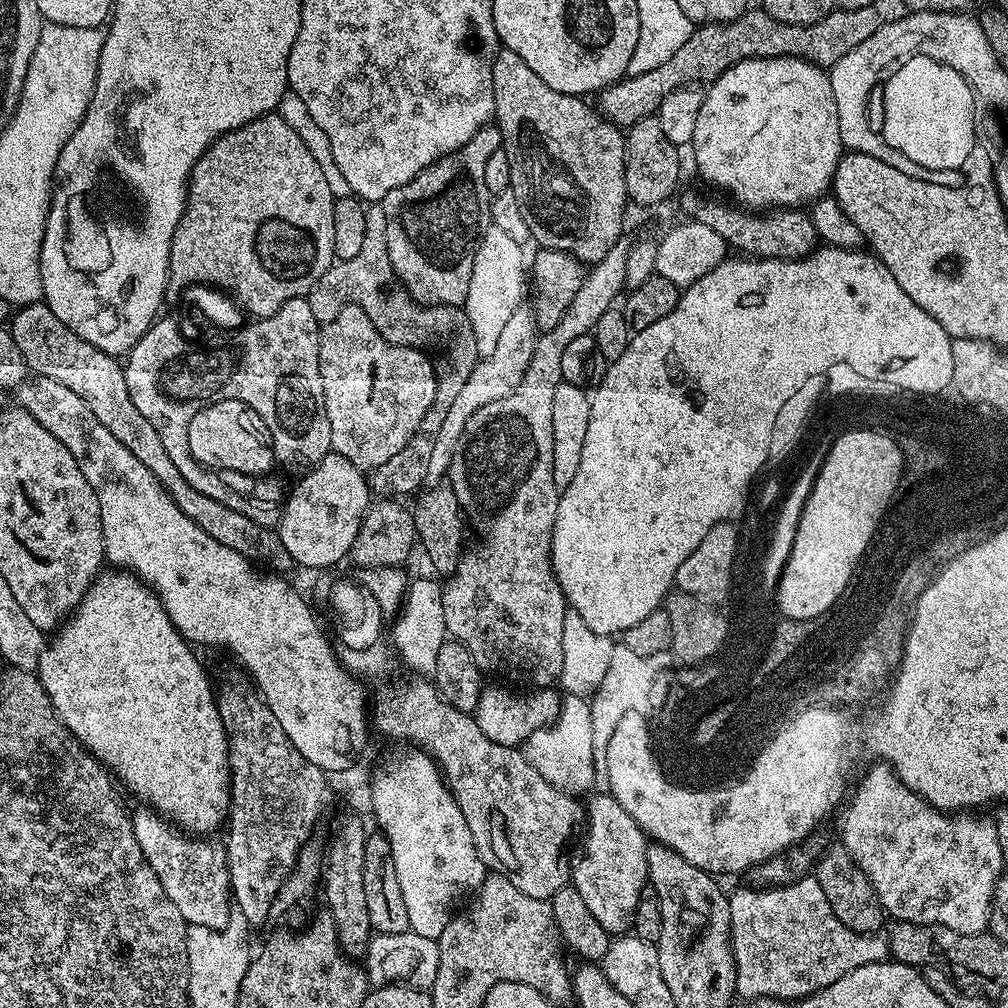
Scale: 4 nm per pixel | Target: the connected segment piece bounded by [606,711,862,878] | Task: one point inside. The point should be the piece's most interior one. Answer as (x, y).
(798, 782)

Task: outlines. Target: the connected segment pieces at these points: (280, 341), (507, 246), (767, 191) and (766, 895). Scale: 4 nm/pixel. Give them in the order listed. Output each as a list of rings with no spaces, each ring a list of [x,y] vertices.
[[[295,296],[286,302],[274,314],[261,316],[245,323],[240,331],[235,333],[236,345],[233,348],[199,348],[200,344],[193,342],[184,348],[184,354],[178,360],[167,360],[160,368],[152,372],[152,384],[144,384],[144,340],[127,349],[128,360],[123,361],[126,390],[130,394],[130,402],[144,418],[158,430],[160,445],[166,452],[172,448],[183,451],[190,450],[188,431],[190,422],[198,410],[207,404],[223,400],[241,400],[256,411],[272,435],[272,448],[304,448],[304,460],[315,460],[320,452],[332,451],[330,438],[330,418],[326,418],[326,402],[320,377],[321,324],[314,318],[314,310],[310,310],[307,296]]]
[[[489,226],[484,231],[476,251],[476,268],[470,274],[470,290],[462,305],[470,318],[472,333],[476,339],[476,355],[483,358],[494,351],[498,334],[506,326],[506,321],[525,299],[524,276],[526,280],[525,249],[503,230]]]
[[[783,56],[782,58],[750,58],[730,66],[726,74],[707,85],[702,110],[698,110],[698,122],[694,125],[694,138],[690,151],[696,155],[696,168],[716,188],[725,188],[737,205],[748,210],[771,210],[773,208],[800,208],[811,205],[823,197],[832,187],[832,179],[842,155],[840,127],[838,126],[838,106],[834,100],[831,75],[817,64],[802,58]]]
[[[809,874],[803,876],[801,880],[795,880],[789,884],[777,884],[770,888],[747,887],[738,889],[736,893],[733,891],[728,898],[730,918],[732,919],[732,953],[736,959],[736,996],[739,999],[742,998],[741,1001],[747,1002],[757,998],[766,998],[767,996],[772,996],[776,1000],[800,1000],[804,996],[809,996],[826,986],[830,986],[830,982],[838,982],[838,978],[842,978],[842,974],[850,974],[850,970],[858,970],[858,966],[879,964],[881,960],[889,955],[887,943],[881,937],[879,940],[879,935],[855,932],[846,926],[842,926],[842,922],[838,922],[834,910],[830,910],[830,902],[826,902],[826,894],[822,894],[822,886],[818,886],[815,875]]]

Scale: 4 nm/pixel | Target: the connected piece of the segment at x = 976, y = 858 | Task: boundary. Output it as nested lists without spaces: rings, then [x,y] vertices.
[[[876,762],[876,765],[865,774],[848,804],[848,840],[846,847],[849,854],[855,856],[856,864],[870,878],[874,890],[880,899],[880,906],[893,921],[908,920],[911,924],[941,924],[958,930],[958,934],[978,934],[989,931],[988,919],[992,913],[992,897],[996,895],[996,884],[1005,871],[1006,862],[1002,858],[1002,846],[998,846],[998,830],[995,819],[984,817],[984,814],[949,814],[935,808],[917,793],[911,792],[900,781],[900,777],[888,767],[887,763]]]

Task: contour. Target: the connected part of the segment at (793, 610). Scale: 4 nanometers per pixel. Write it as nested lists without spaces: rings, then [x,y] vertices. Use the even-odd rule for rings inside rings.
[[[846,432],[830,445],[828,457],[801,511],[789,560],[774,588],[775,607],[784,611],[789,621],[809,620],[820,608],[832,604],[832,596],[848,580],[852,560],[860,556],[864,540],[872,533],[872,524],[876,524],[884,500],[890,502],[895,494],[892,484],[897,484],[904,473],[903,454],[886,433]]]

